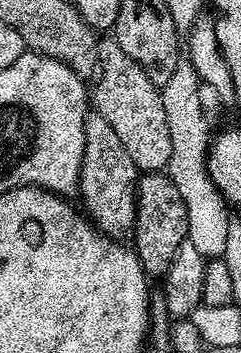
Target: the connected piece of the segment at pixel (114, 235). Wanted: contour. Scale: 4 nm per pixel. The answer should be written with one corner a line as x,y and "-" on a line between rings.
99,114
87,121
84,134
84,153
80,167
80,186
78,196
84,199
88,210
86,216
97,232
110,240
124,242
136,230
136,181
138,170
126,154
126,146
118,139
118,134
110,130
110,126

